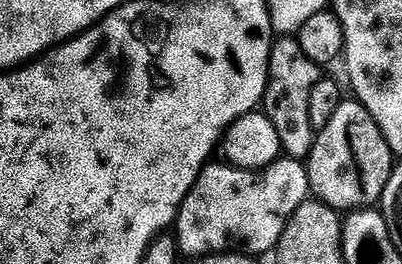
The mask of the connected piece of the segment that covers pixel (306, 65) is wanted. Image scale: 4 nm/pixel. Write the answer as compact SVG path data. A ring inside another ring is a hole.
M297 38L274 39L269 59L269 84L265 87L263 111L267 118L279 130L279 142L282 153L290 160L304 161L313 148L315 131L312 128L308 104L311 102L311 90L323 72L319 65L307 54L303 54L301 41Z

